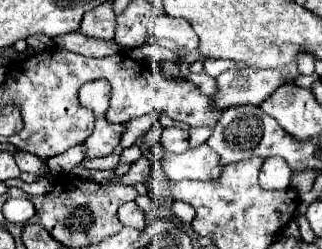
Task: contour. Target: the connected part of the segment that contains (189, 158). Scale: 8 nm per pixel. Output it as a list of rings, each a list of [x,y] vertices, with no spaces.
[[[160,143],[153,145],[150,150],[156,155],[156,161],[160,155],[164,175],[170,181],[202,181],[202,177],[212,177],[212,181],[218,181],[224,171],[220,155],[216,155],[216,151],[212,151],[208,145],[200,145],[181,154],[166,151]]]

